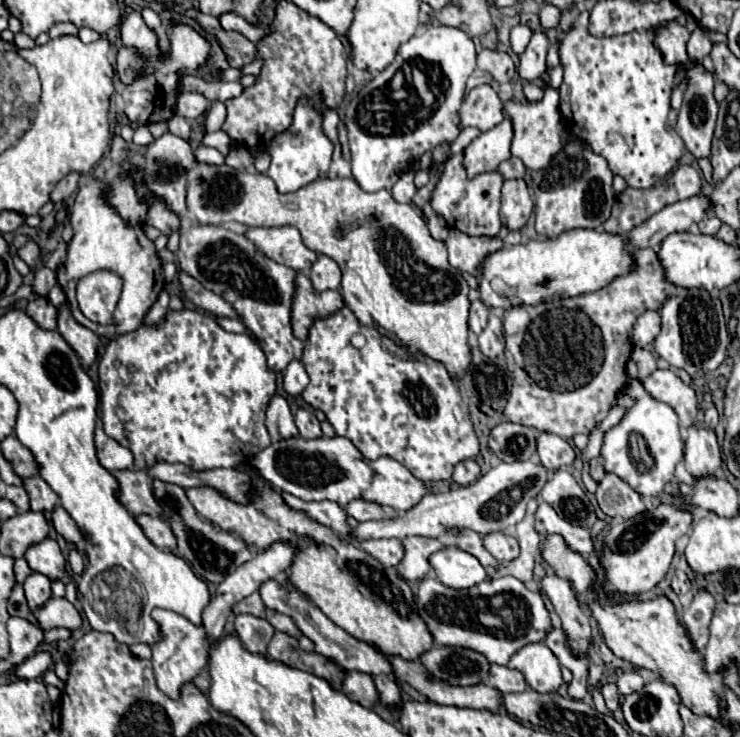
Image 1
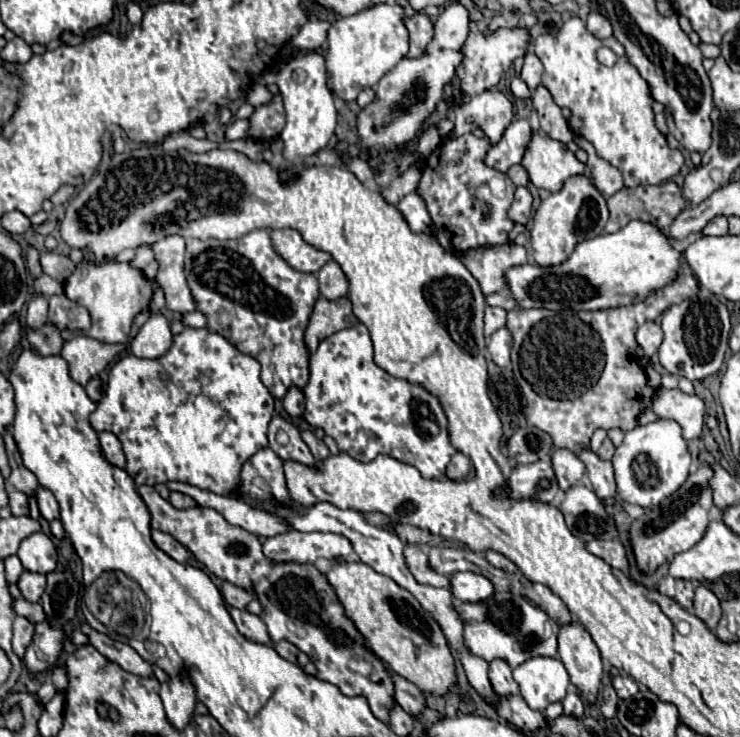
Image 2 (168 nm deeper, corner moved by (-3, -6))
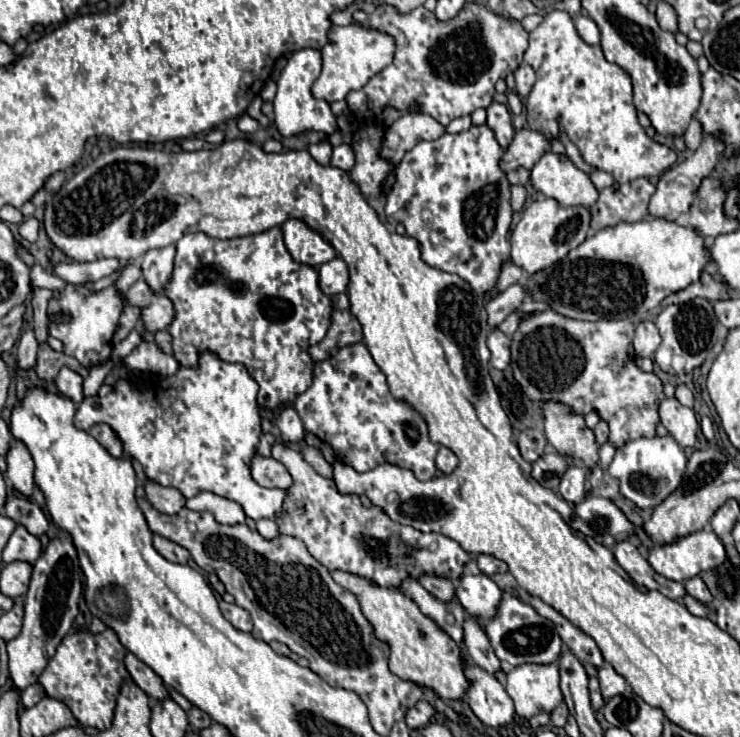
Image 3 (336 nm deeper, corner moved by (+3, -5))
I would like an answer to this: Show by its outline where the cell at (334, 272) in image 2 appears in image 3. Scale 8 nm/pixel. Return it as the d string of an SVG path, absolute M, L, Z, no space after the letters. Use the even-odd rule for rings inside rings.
M335 257L319 267L319 287L325 295L337 295L347 289L349 271L341 257Z

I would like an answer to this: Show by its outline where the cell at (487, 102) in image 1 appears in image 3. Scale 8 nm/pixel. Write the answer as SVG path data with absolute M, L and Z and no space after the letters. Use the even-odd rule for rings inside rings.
M493 101L487 107L487 125L493 129L497 143L501 147L507 147L511 143L515 131L513 131L513 125L511 125L511 115L509 115L507 105Z

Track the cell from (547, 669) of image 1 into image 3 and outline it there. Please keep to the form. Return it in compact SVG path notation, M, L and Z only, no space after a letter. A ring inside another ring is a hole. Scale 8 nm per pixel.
M557 663L517 665L517 669L509 669L505 687L515 703L515 713L525 719L541 711L551 713L563 701Z

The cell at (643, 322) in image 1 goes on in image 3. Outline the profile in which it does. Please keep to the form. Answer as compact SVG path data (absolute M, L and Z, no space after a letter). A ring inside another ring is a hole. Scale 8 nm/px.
M643 321L635 327L635 337L633 337L633 347L635 353L641 357L653 357L661 343L661 335L657 327L651 321Z

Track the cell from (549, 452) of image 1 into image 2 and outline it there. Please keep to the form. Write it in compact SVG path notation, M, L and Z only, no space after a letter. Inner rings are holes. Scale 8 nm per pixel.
M555 450L555 454L553 454L553 470L557 474L561 490L569 490L585 474L583 462L571 450Z

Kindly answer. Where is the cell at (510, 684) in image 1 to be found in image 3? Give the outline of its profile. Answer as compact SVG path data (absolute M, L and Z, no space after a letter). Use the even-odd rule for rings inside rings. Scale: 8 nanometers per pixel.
M473 617L465 619L465 645L467 645L471 661L479 665L481 669L485 669L487 673L495 675L505 685L505 671L501 667L501 661L493 653L493 647L489 645L485 631Z

